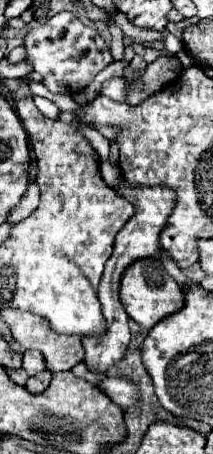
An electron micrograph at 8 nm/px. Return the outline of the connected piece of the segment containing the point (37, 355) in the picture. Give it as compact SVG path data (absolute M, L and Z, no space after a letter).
M27 350L23 354L23 370L27 370L29 376L33 376L37 372L43 372L45 370L45 358L41 356L41 352Z

